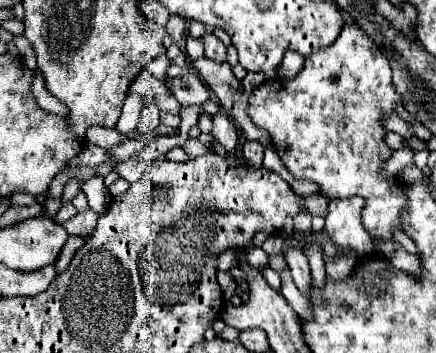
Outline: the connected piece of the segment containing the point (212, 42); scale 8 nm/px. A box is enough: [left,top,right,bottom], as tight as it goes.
[204,35,226,63]

